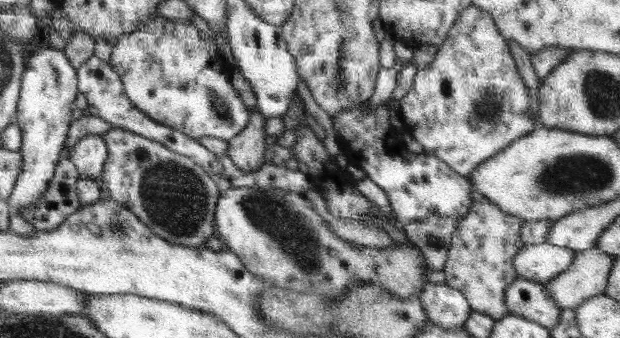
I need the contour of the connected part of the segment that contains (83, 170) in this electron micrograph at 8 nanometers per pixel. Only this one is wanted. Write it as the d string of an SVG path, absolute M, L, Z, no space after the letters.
M90 134L73 145L68 159L74 163L80 176L95 180L103 173L107 151L103 135Z

